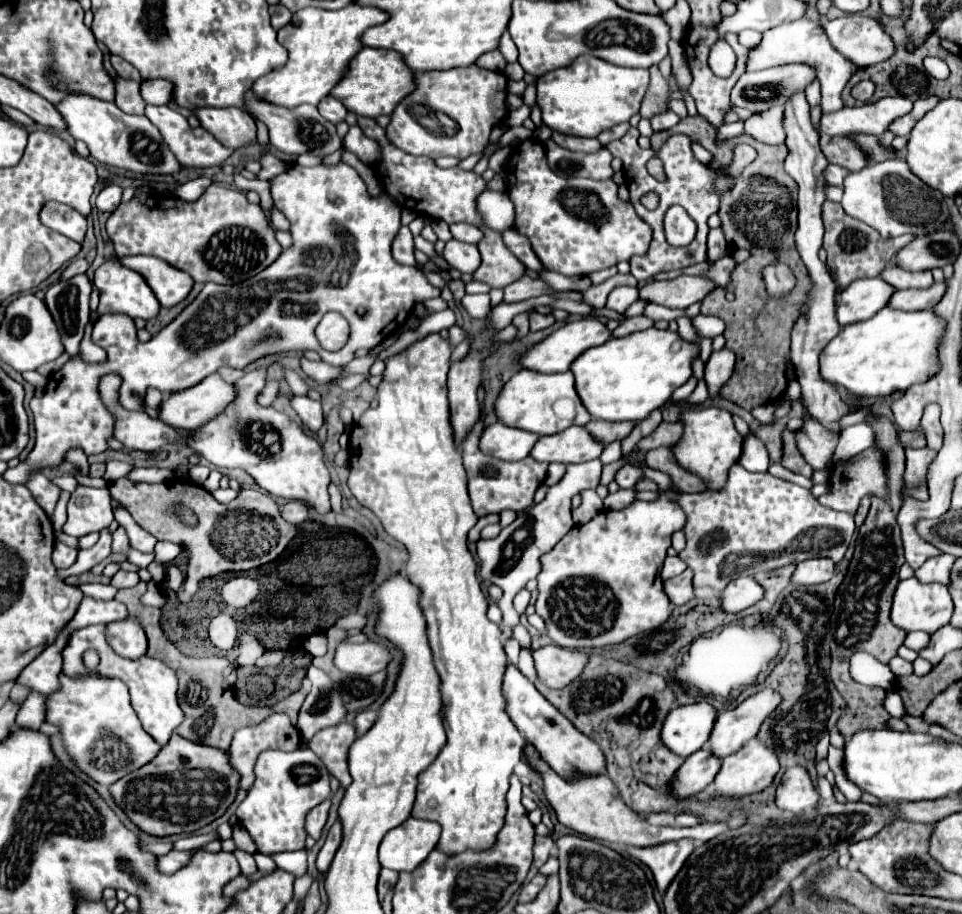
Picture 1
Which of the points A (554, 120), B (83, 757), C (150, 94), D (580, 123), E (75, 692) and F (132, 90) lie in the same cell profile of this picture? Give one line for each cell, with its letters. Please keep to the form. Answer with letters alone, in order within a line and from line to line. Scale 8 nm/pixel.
A D
B E
C
F

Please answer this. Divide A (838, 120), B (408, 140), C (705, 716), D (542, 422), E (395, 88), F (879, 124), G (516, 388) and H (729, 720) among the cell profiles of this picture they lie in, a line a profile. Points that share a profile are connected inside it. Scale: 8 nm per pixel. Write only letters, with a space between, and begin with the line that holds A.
A F
B
C
D G
E
H

